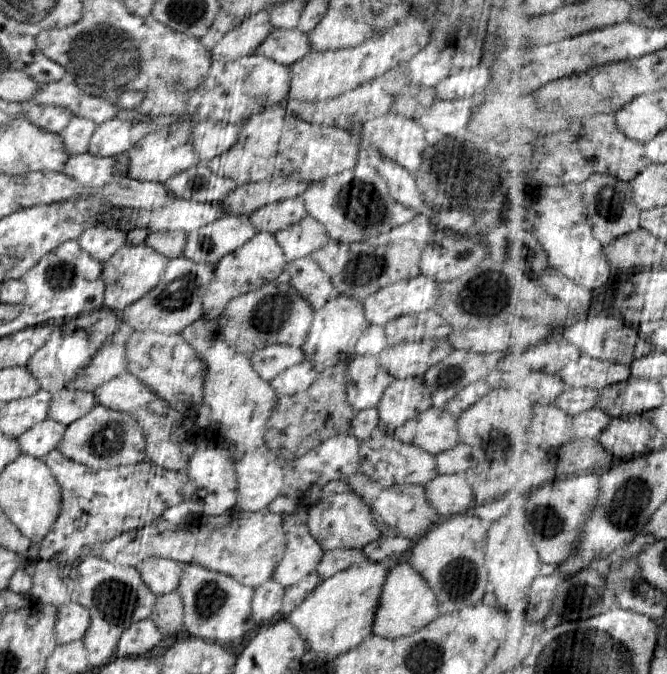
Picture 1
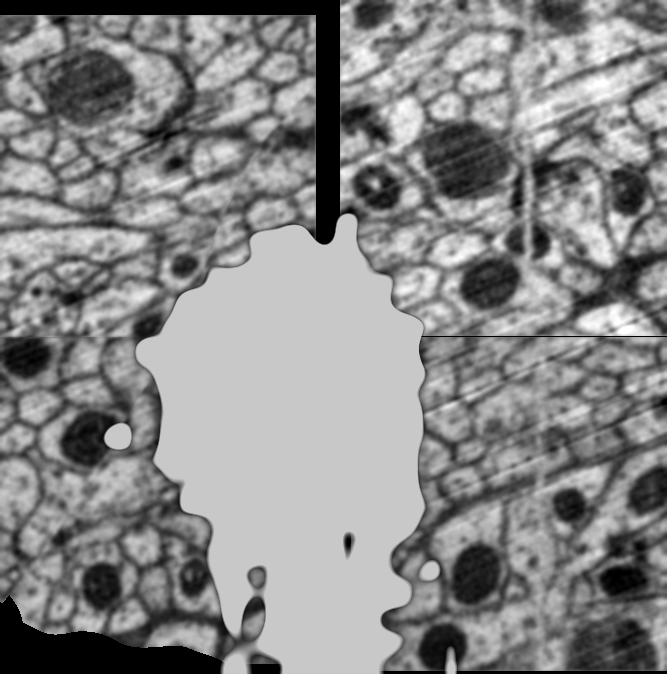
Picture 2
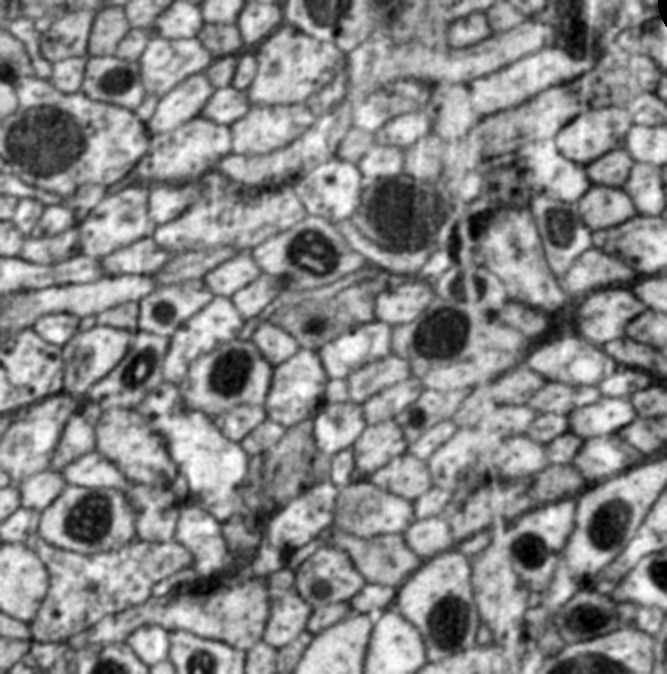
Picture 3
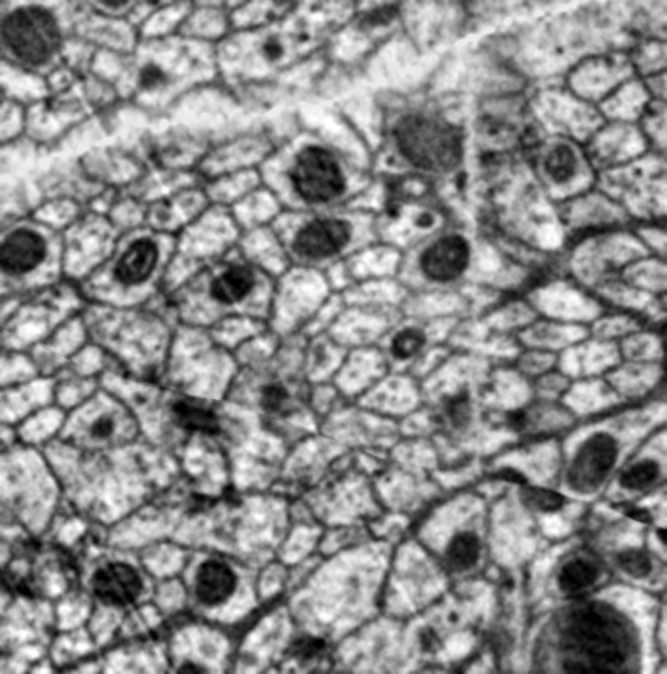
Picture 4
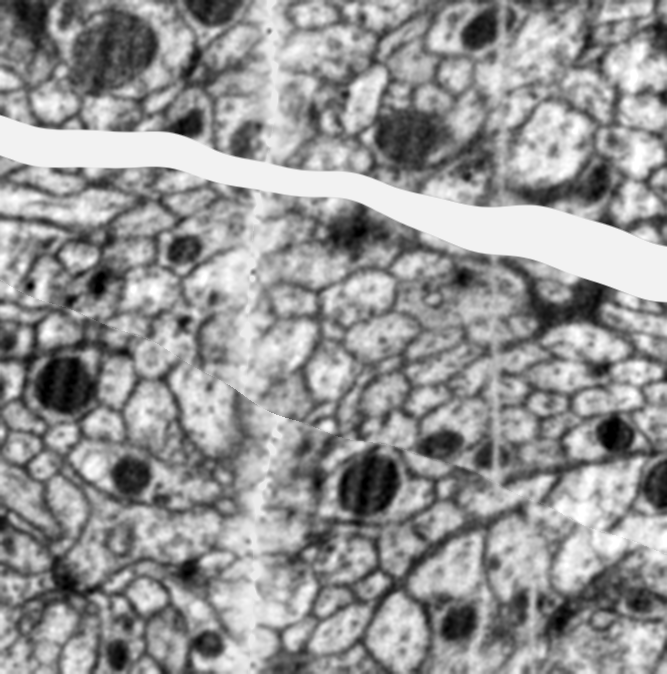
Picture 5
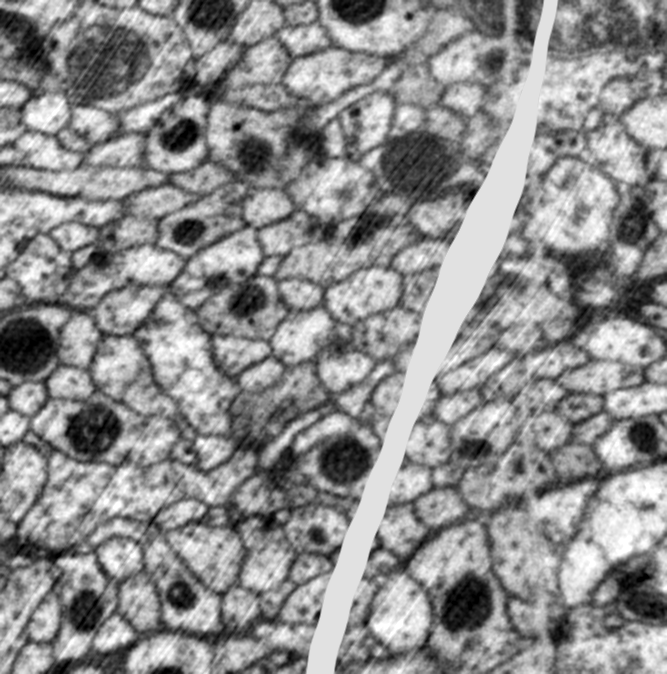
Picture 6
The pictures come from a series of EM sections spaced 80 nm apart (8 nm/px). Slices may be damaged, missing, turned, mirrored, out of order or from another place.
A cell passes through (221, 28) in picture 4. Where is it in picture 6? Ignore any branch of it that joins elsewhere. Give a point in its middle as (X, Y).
(303, 41)

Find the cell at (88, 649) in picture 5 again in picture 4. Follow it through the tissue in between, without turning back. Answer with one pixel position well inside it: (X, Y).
(73, 611)

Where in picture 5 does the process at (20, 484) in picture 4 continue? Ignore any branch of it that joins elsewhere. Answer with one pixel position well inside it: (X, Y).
(70, 507)

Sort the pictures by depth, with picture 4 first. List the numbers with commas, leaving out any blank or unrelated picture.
4, 1, 3, 2, 6, 5

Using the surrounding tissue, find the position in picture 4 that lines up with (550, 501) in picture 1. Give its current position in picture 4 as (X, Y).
(512, 464)

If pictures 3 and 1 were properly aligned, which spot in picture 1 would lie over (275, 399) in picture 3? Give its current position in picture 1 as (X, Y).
(309, 341)

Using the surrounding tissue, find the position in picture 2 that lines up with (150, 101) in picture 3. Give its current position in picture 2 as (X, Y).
(194, 56)

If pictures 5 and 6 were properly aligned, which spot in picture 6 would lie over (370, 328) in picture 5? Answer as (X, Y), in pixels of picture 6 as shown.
(373, 325)

